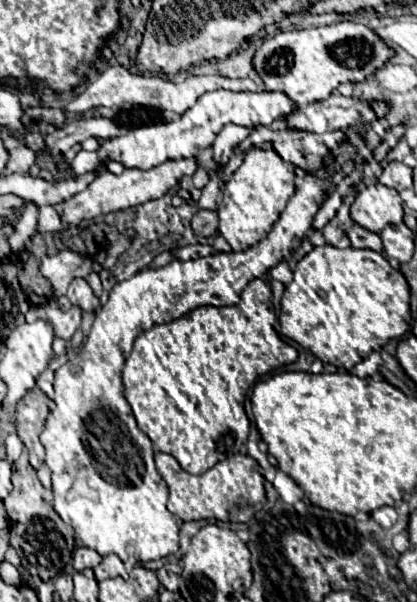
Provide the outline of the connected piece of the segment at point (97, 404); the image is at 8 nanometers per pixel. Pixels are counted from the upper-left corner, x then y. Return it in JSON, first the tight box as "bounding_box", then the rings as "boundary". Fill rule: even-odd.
{"bounding_box":[41,174,327,562],"boundary":[[[307,174],[269,236],[255,246],[243,252],[221,252],[217,256],[187,262],[173,260],[163,268],[141,270],[133,278],[115,284],[107,304],[95,314],[93,328],[83,348],[55,372],[53,386],[57,410],[49,416],[41,432],[41,444],[47,452],[45,464],[51,468],[53,478],[53,508],[65,524],[73,526],[78,543],[97,550],[101,556],[117,554],[123,562],[131,556],[137,562],[159,560],[179,550],[179,526],[165,506],[167,484],[155,468],[151,440],[137,428],[131,406],[127,406],[123,396],[121,368],[125,358],[135,338],[155,324],[173,322],[201,306],[219,308],[239,304],[239,296],[247,282],[261,278],[265,270],[271,270],[299,248],[325,198],[327,184]],[[87,420],[89,430],[97,436],[103,450],[115,458],[107,462],[107,480],[93,468],[91,454],[81,440],[87,432]],[[119,424],[123,424],[123,430],[117,430]]]}

